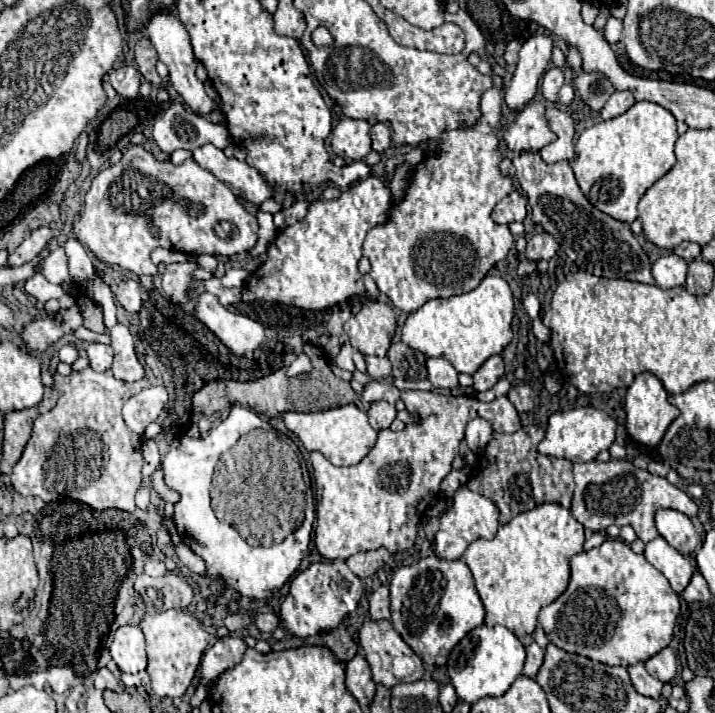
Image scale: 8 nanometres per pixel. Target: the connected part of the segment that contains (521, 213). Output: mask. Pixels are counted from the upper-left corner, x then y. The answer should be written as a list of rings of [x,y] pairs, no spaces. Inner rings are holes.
[[[520,190],[510,192],[504,200],[500,200],[494,208],[494,220],[498,224],[522,222],[526,218],[526,196]]]

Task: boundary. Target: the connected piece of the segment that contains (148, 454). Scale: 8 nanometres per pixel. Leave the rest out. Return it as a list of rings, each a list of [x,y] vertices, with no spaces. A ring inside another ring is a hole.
[[[144,440],[142,442],[142,456],[144,456],[144,466],[142,466],[142,476],[144,480],[150,480],[152,472],[158,468],[160,464],[160,454],[158,448],[154,444],[154,440]]]

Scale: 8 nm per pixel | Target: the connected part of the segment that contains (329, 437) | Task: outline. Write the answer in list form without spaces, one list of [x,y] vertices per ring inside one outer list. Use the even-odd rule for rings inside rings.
[[[346,404],[346,406],[338,406],[332,410],[324,410],[324,412],[314,412],[314,414],[302,414],[302,412],[286,412],[284,416],[284,424],[290,432],[294,432],[300,442],[304,444],[304,448],[308,452],[318,450],[324,454],[324,458],[328,462],[332,462],[334,466],[352,466],[358,464],[374,446],[378,432],[368,424],[368,416],[366,412],[358,410],[356,404]]]

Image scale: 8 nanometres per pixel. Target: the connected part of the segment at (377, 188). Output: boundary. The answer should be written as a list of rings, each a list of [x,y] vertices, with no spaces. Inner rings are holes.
[[[376,176],[354,184],[338,200],[314,200],[304,220],[278,231],[276,240],[268,248],[268,260],[250,276],[242,300],[266,300],[294,304],[304,310],[326,310],[364,294],[362,274],[358,272],[362,242],[370,228],[388,218],[390,200],[390,190]]]

